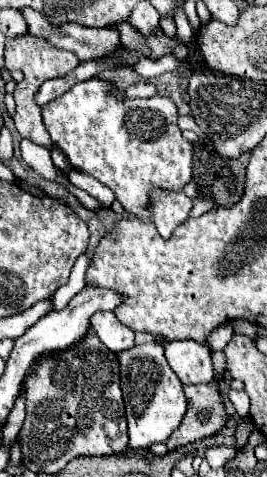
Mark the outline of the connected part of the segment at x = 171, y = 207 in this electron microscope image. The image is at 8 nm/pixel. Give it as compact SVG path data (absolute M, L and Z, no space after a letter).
M152 190L152 222L156 224L162 238L170 238L172 230L188 220L192 200L184 192L162 192Z

